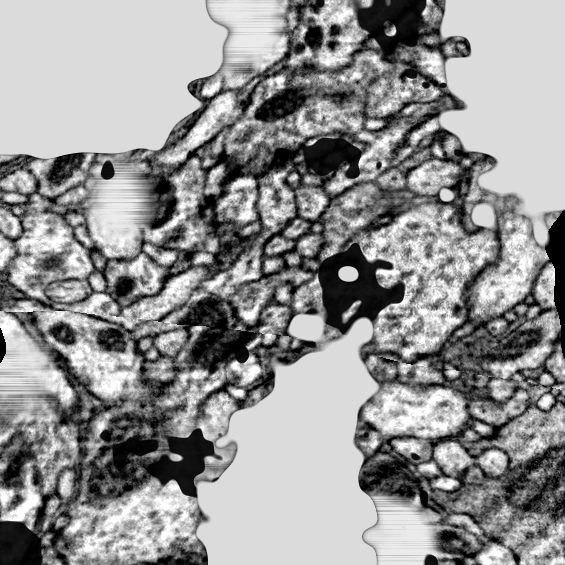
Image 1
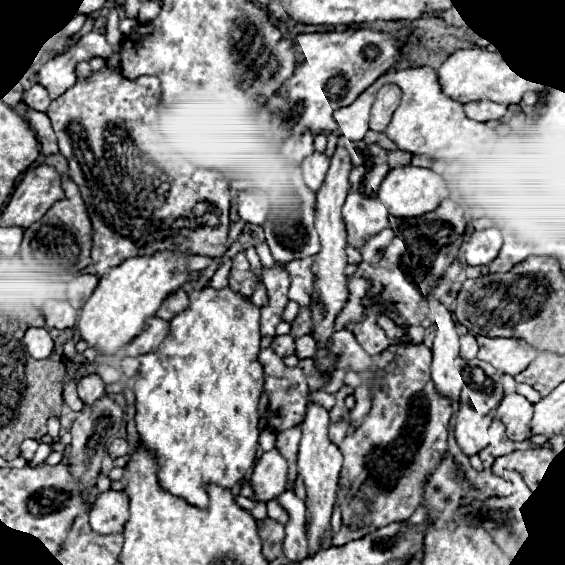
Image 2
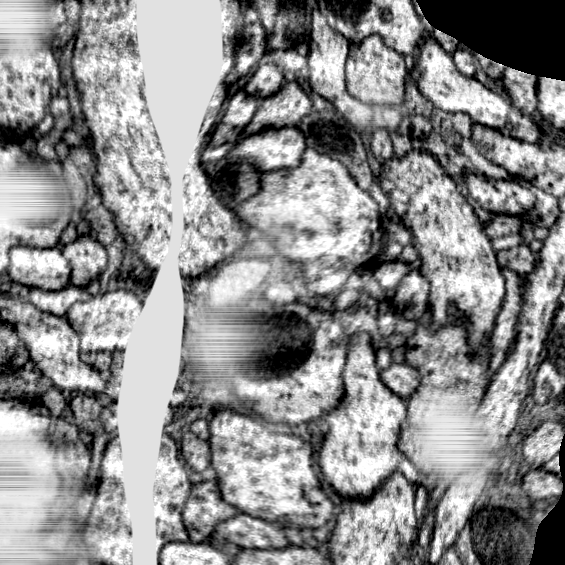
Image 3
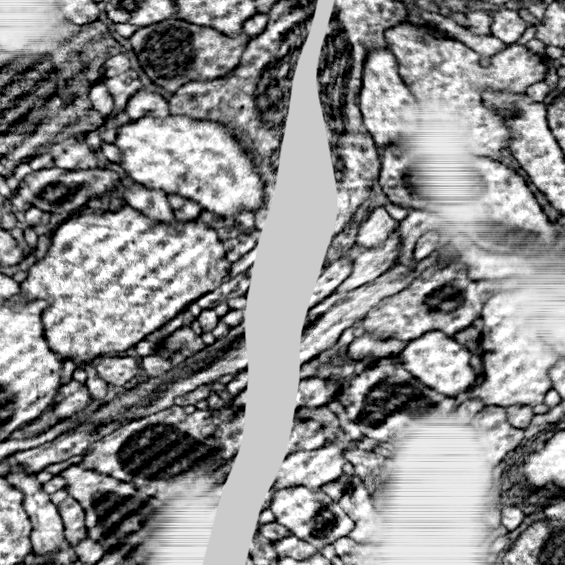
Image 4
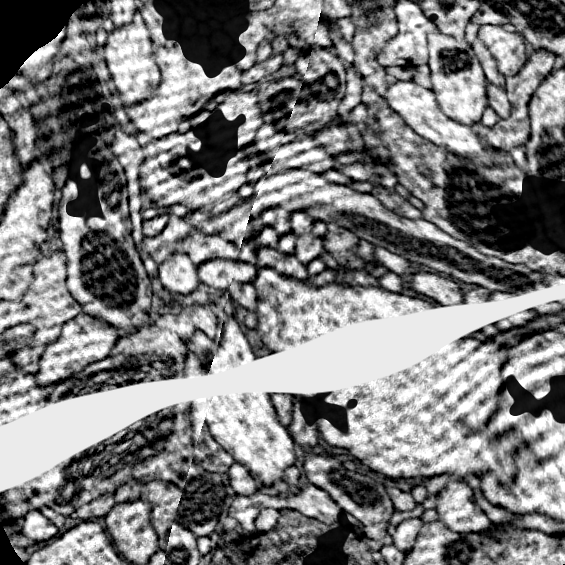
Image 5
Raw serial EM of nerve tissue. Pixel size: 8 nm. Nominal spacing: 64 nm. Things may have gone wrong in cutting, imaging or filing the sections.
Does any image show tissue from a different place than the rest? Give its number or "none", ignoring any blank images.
3

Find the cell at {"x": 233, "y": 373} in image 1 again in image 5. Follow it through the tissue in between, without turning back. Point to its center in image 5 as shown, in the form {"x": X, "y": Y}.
{"x": 181, "y": 274}

